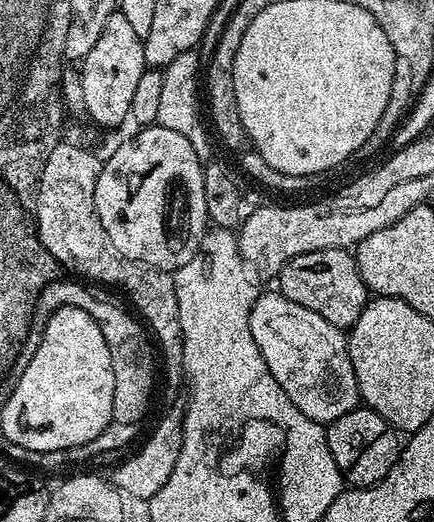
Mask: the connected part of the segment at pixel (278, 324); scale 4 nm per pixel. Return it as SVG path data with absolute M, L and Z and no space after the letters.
M273 290L258 295L249 315L251 338L267 362L267 370L275 374L275 382L283 386L287 398L307 414L307 418L327 426L335 418L343 418L358 407L361 395L357 389L355 370L351 366L351 354L346 333L331 326L327 318L319 318L315 310L291 302L291 298Z

